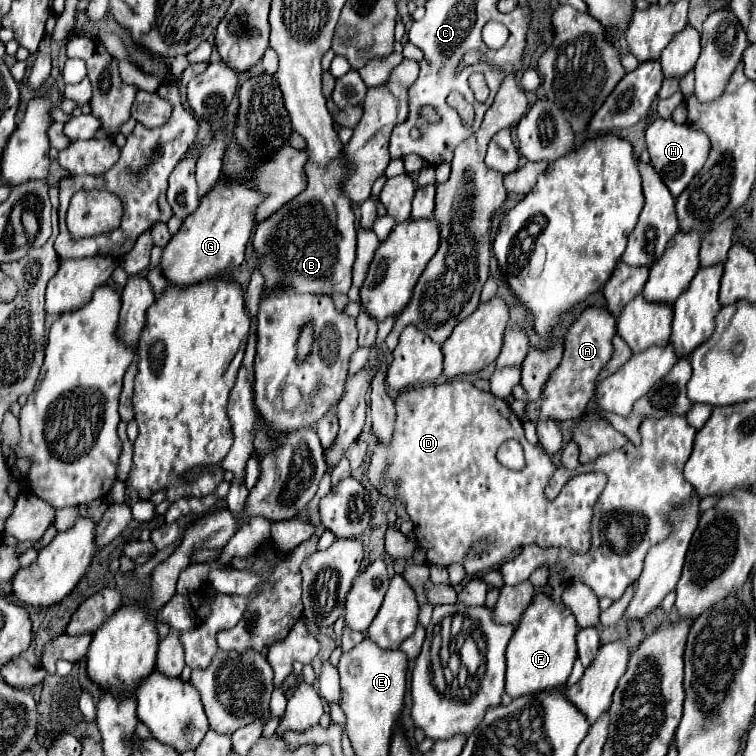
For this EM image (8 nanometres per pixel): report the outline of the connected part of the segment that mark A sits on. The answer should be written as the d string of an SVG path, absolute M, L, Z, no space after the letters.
M586 307L574 319L574 323L570 325L564 337L562 361L558 369L554 369L554 373L544 383L544 389L540 395L540 405L548 419L576 421L580 413L584 413L588 401L594 395L598 377L602 375L602 371L606 369L608 361L614 355L614 347L612 347L614 335L616 335L616 317L608 313L606 307Z

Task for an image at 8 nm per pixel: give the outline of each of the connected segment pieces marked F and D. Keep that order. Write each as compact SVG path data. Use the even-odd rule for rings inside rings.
M548 593L534 595L506 649L506 693L516 699L528 693L564 687L576 661L576 633L578 625L566 605L554 603Z
M452 381L444 385L428 385L404 391L394 399L394 405L396 425L392 443L388 449L382 449L380 445L374 447L368 479L374 487L378 487L380 473L384 467L388 467L390 483L386 487L386 495L392 497L392 485L398 483L396 499L404 503L406 513L414 523L418 545L426 551L430 565L448 567L452 563L458 563L464 567L466 575L478 575L502 565L516 549L530 543L536 543L540 547L570 547L576 551L586 551L590 547L592 505L606 485L604 473L576 475L562 487L560 495L554 501L546 501L544 487L558 465L546 457L540 447L534 447L526 441L522 423L508 409L506 401L494 397L492 393L474 389L474 385L468 381ZM508 439L516 439L524 449L526 465L520 471L506 469L496 459L498 447ZM480 541L488 543L486 549L480 553L470 553L472 545Z

